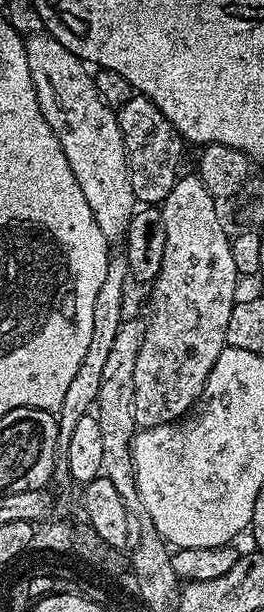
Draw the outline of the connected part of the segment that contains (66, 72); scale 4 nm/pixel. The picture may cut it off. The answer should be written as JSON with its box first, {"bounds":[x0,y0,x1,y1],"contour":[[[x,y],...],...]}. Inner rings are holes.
{"bounds":[25,32,135,244],"contour":[[[45,32],[31,34],[25,38],[25,51],[27,68],[31,68],[31,80],[35,84],[35,96],[39,100],[43,120],[47,120],[47,124],[55,132],[63,148],[63,156],[67,156],[71,164],[71,172],[75,172],[75,180],[79,180],[79,188],[83,188],[83,196],[87,196],[87,204],[91,204],[91,212],[95,216],[95,222],[99,224],[99,230],[110,244],[120,243],[133,219],[135,199],[117,115],[107,104],[103,104],[103,100],[99,100],[99,92],[95,92],[93,74],[85,71],[88,70],[86,63],[67,48],[63,48],[59,40],[49,37]]]}

